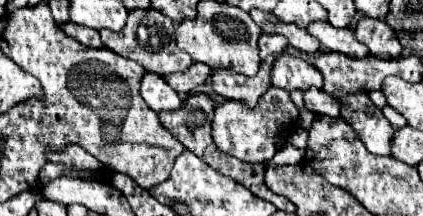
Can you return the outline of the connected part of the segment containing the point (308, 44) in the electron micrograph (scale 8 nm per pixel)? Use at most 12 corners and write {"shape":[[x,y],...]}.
{"shape":[[271,22],[267,32],[283,34],[289,44],[301,52],[321,48],[307,30],[295,24]]}

